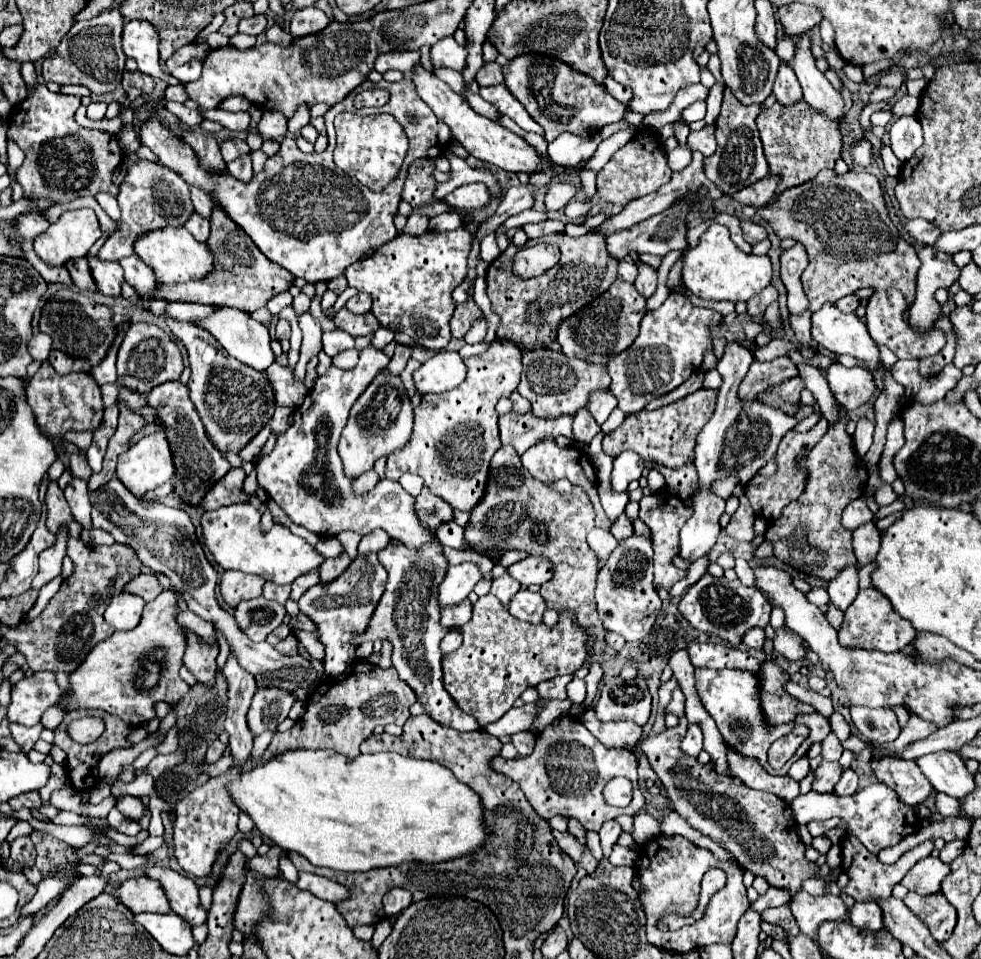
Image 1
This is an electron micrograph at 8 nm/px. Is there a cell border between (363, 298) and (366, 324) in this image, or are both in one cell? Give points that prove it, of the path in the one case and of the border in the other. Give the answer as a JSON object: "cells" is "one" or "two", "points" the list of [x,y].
{"cells":"two","points":[[344,308],[347,308],[351,313],[357,315],[362,315],[371,312]]}

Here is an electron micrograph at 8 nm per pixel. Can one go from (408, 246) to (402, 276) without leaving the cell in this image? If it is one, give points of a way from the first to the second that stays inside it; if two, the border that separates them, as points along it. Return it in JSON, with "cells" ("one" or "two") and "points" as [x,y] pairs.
{"cells":"one","points":[[405,261]]}

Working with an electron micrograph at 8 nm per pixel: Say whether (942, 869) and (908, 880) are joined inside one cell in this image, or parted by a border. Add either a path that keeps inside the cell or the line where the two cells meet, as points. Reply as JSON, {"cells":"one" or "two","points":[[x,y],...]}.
{"cells":"one","points":[[925,880]]}

